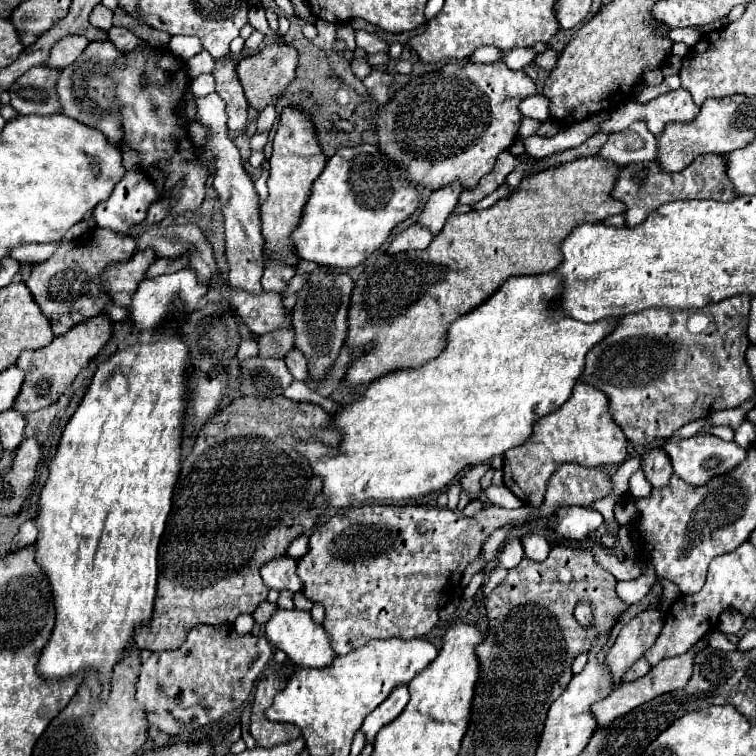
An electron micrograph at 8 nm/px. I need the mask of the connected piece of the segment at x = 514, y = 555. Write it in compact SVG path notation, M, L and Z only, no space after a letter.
M510 537L500 549L500 553L496 557L496 565L504 567L504 569L512 569L512 567L518 565L518 561L522 557L524 557L524 549L522 549L520 539L518 537Z

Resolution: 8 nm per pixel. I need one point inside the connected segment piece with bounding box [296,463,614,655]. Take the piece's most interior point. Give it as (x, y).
(380, 571)

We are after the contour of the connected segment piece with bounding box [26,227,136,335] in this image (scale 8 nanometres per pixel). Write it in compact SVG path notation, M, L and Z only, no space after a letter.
M94 227L88 235L72 241L60 241L58 251L42 261L28 277L26 287L32 291L34 301L42 313L50 319L54 335L64 335L70 327L96 317L110 301L100 287L100 275L106 265L114 261L126 261L134 255L136 241L132 237L120 237L110 229Z

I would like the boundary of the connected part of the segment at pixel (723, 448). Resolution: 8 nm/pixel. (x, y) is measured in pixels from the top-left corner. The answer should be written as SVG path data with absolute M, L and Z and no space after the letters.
M696 435L696 437L690 437L690 439L684 439L680 443L666 443L664 445L664 451L670 455L672 459L672 467L674 467L674 473L684 479L688 485L706 485L712 477L718 477L718 475L724 475L728 471L732 471L734 467L738 467L748 451L738 447L734 441L724 441L720 437L714 437L714 435Z

